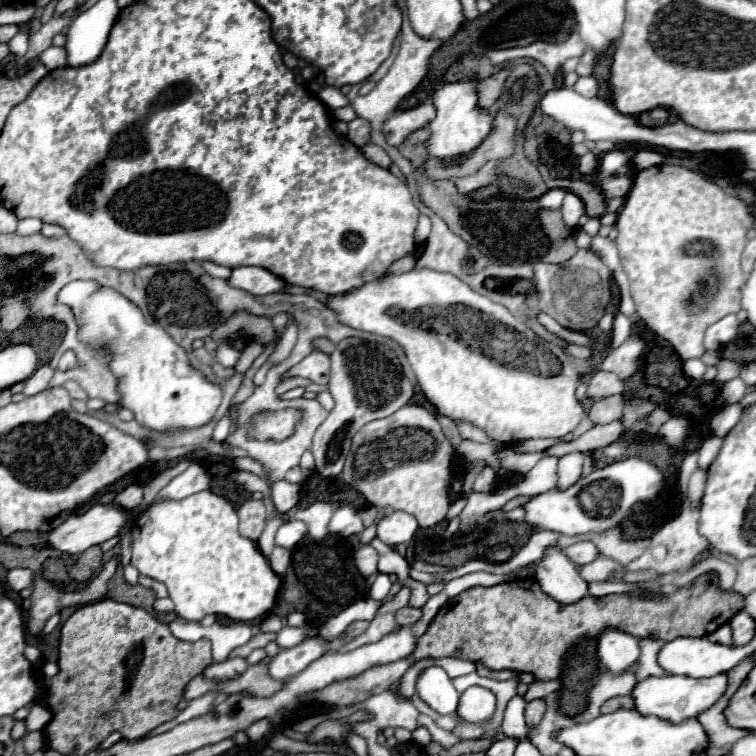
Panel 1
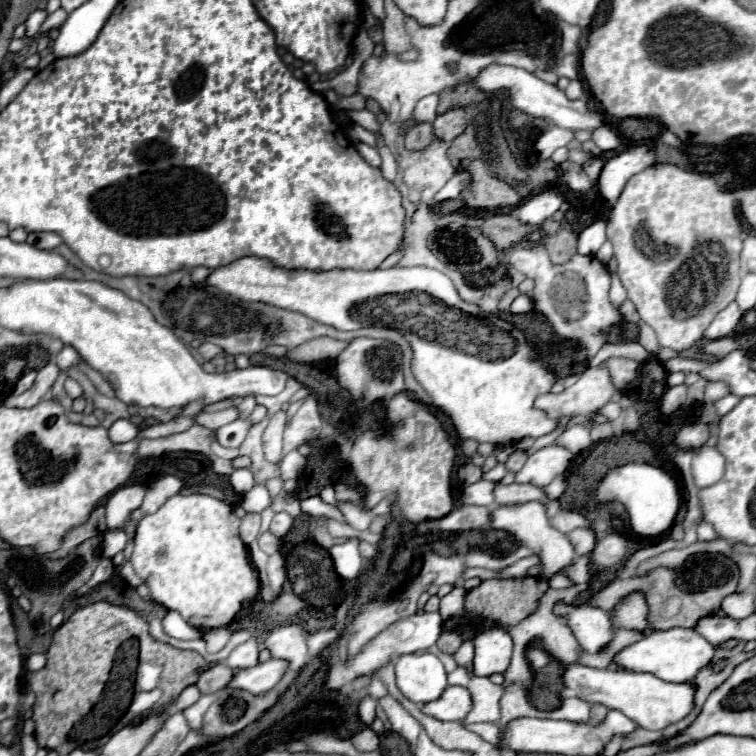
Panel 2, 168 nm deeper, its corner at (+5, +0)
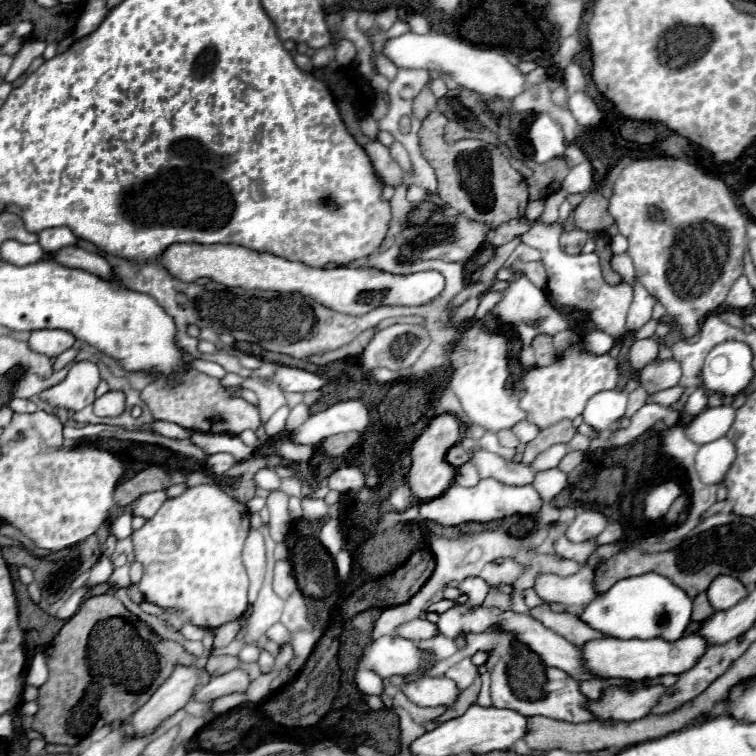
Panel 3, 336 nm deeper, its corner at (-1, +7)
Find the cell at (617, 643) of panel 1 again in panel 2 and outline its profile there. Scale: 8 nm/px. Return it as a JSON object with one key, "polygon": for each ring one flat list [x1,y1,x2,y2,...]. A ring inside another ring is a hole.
{"polygon":[[556,604,554,612,568,618,568,626,572,628,580,646,588,654,602,652,614,638,614,626,612,626,610,614,606,614,600,608,594,608,588,604,582,604,582,606]]}

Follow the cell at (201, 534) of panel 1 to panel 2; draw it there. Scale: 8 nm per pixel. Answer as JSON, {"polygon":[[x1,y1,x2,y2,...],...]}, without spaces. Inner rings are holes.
{"polygon":[[178,494,172,496,162,508,154,514,148,514,140,520,134,536,132,566,142,580,152,576,150,594,152,600,162,604,168,610,180,612,180,616,194,628,220,628,232,622,240,612,240,606,254,602,260,594,260,578,256,568,250,564,248,550,238,536,240,518,234,514,234,508,218,498,204,494]]}

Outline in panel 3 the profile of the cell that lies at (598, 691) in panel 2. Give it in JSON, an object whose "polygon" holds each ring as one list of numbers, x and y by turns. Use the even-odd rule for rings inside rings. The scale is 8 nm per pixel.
{"polygon":[[454,605,450,611,446,611,444,615,440,615,438,621,438,629,442,635,454,639,460,633,468,635,468,633,484,633,488,629,494,629,498,633,508,633,512,635,516,641,524,643,526,647,530,647,542,661,546,667,558,667,562,671,566,671,572,679,576,681,584,681,584,679,596,679,594,675,590,675,584,667,584,661,578,653,578,647,574,647,572,643,568,643,566,639,562,639,560,635,556,635,554,631,550,631,548,627,544,627,540,621,536,621,530,615,524,613,516,613,512,609,492,609,492,607,464,607,464,605]]}

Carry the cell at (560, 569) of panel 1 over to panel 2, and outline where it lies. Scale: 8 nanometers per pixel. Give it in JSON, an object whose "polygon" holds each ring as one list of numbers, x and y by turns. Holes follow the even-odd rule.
{"polygon":[[528,502,528,504,520,504,520,506,496,506,492,510,492,528,512,532,516,536,516,540,520,540,524,546,530,548,540,558,540,576,544,580,550,580,552,576,556,576,560,570,570,566,572,560,576,558,574,548,568,542,568,538,550,526,546,508,540,502]]}

